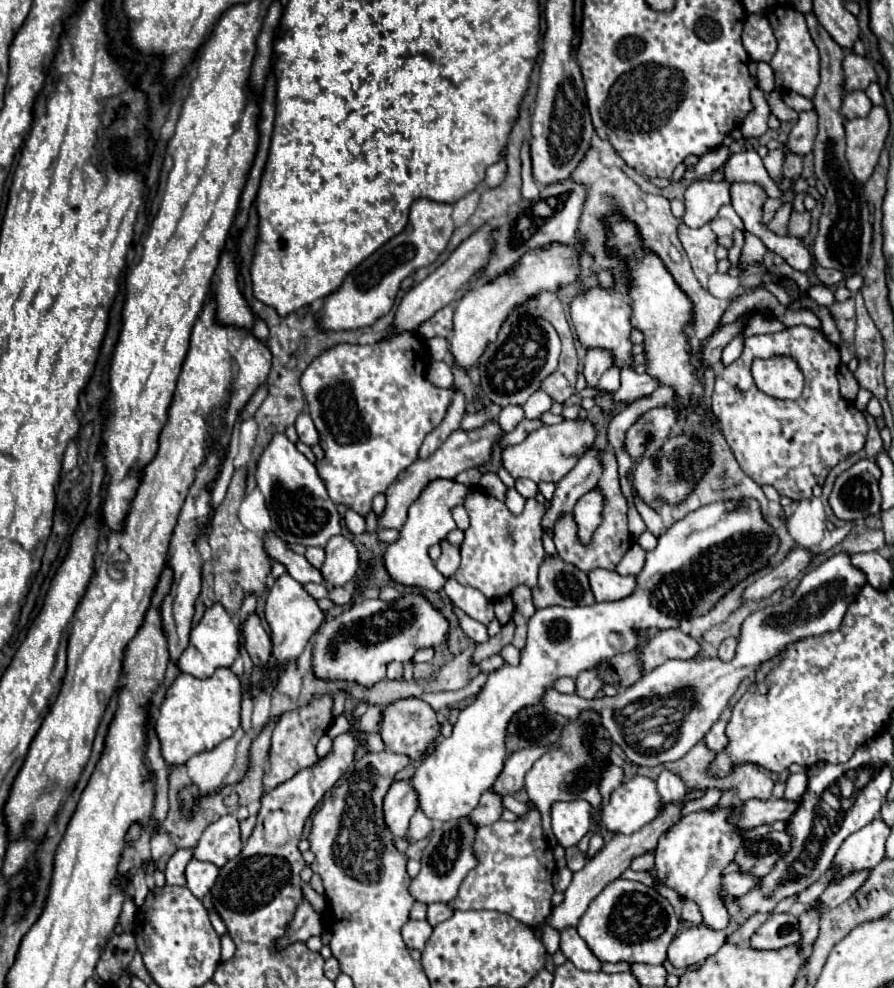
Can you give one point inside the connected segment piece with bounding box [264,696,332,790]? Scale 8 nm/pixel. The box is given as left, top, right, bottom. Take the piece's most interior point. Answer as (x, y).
(294, 740)

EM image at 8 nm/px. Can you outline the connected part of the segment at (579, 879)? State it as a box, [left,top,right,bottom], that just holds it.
[546,806,680,932]

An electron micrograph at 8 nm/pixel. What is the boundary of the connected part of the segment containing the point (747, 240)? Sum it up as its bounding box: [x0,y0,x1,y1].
[740,230,766,264]

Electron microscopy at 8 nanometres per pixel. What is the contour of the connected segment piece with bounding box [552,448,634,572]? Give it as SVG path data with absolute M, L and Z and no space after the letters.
M604 448L604 450L600 450L598 460L600 460L600 464L602 464L602 476L598 478L596 488L602 492L602 496L604 496L606 502L604 502L604 508L602 508L602 522L600 522L600 526L594 530L590 542L588 542L588 544L580 542L580 538L578 538L578 524L576 524L572 512L564 512L564 514L556 520L554 530L552 530L558 556L560 556L564 562L572 562L576 568L580 568L580 570L584 570L584 572L590 572L590 570L596 570L596 568L614 570L616 564L622 560L622 556L628 552L628 546L634 544L634 538L632 538L632 534L630 534L630 530L628 530L628 518L626 518L628 500L626 500L626 496L624 496L622 490L620 490L620 476L618 476L616 456L614 456L614 452L612 452L610 448Z

